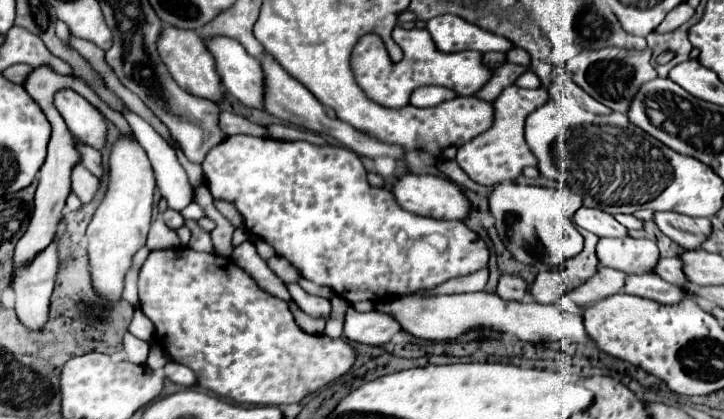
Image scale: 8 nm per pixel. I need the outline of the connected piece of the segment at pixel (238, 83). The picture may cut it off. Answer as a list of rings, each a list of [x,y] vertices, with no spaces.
[[[228,37],[208,39],[206,47],[216,59],[226,91],[246,107],[264,111],[264,71],[260,61]]]

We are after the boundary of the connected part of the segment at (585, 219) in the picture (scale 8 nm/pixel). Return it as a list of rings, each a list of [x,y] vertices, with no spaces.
[[[580,207],[574,217],[572,217],[574,225],[598,235],[598,237],[626,237],[628,231],[606,211],[600,209],[588,209],[588,207]]]

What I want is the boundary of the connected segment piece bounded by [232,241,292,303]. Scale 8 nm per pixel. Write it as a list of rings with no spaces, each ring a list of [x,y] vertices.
[[[244,241],[242,245],[236,247],[236,251],[232,251],[232,261],[238,263],[238,267],[242,267],[244,271],[248,271],[252,275],[252,279],[270,295],[290,303],[292,297],[288,293],[288,289],[284,287],[284,283],[270,271],[270,267],[266,265],[266,261],[256,253],[256,247],[250,241]]]

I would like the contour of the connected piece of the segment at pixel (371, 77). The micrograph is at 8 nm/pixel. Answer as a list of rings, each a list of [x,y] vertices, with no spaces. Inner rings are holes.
[[[394,27],[394,41],[404,51],[404,59],[396,65],[390,63],[386,47],[384,43],[380,43],[376,35],[364,35],[352,53],[352,69],[356,81],[372,101],[384,107],[392,107],[392,109],[406,107],[410,93],[422,85],[444,85],[456,91],[458,95],[474,95],[490,79],[490,69],[484,67],[480,51],[440,53],[434,47],[434,41],[426,29]]]

